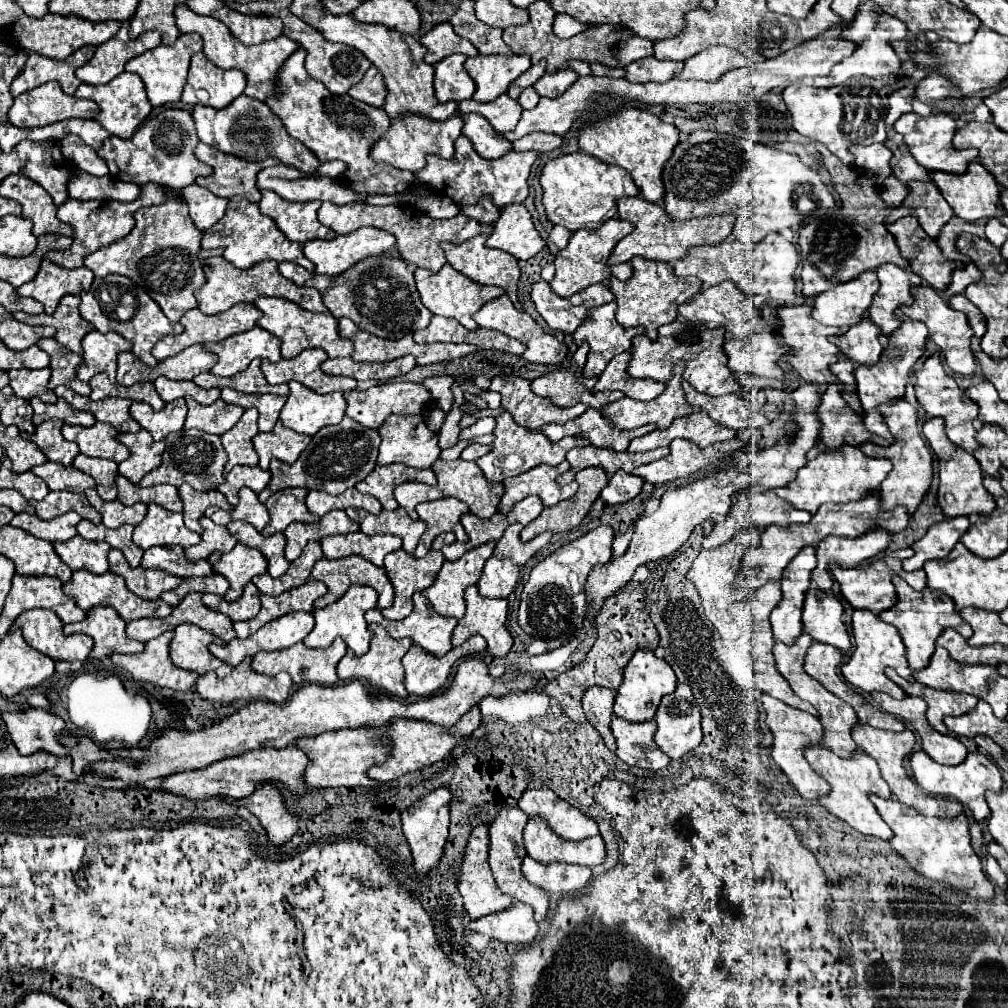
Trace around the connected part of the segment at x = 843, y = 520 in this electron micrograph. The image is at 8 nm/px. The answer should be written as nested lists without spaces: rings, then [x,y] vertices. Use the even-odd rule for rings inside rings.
[[[868,494],[860,502],[850,502],[850,504],[824,504],[820,510],[812,516],[808,524],[792,524],[788,528],[778,528],[778,526],[768,526],[764,534],[760,536],[760,544],[756,548],[750,548],[750,552],[742,558],[742,568],[738,578],[734,580],[734,590],[746,592],[746,590],[756,590],[764,586],[770,580],[780,580],[784,566],[808,544],[816,546],[820,540],[828,536],[846,536],[846,538],[858,538],[874,528],[882,528],[890,534],[902,532],[908,526],[908,514],[904,508],[896,508],[892,512],[882,512],[880,510],[880,498],[878,494]]]

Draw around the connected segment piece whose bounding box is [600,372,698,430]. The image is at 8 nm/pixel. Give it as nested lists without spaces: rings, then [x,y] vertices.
[[[674,372],[672,380],[666,384],[666,390],[660,396],[656,396],[656,400],[638,402],[624,396],[614,404],[604,406],[600,412],[602,416],[610,418],[616,428],[622,430],[632,430],[650,422],[656,424],[658,428],[668,428],[676,418],[688,416],[698,410],[684,402],[684,392],[680,384],[682,376],[680,372]]]

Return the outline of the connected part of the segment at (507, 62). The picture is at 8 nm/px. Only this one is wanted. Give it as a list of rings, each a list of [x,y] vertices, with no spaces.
[[[510,54],[510,56],[474,56],[466,58],[464,68],[476,82],[474,100],[476,102],[490,102],[504,94],[512,80],[516,80],[524,70],[530,68],[530,58],[524,54]]]

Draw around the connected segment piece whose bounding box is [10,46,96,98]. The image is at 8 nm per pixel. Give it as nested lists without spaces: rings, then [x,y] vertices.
[[[82,46],[66,60],[52,60],[40,54],[30,54],[24,66],[24,72],[12,82],[12,96],[20,96],[44,82],[56,80],[66,94],[74,94],[80,86],[80,80],[74,76],[74,70],[84,66],[94,56],[94,46]]]

